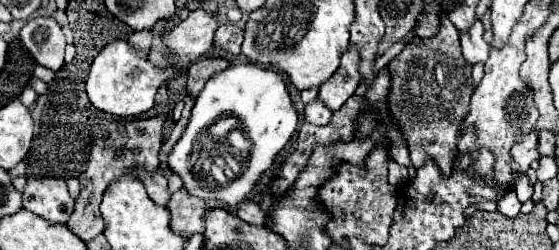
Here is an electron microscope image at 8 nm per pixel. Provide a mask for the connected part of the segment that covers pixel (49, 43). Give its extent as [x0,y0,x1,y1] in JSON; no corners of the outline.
[22,17,66,71]

